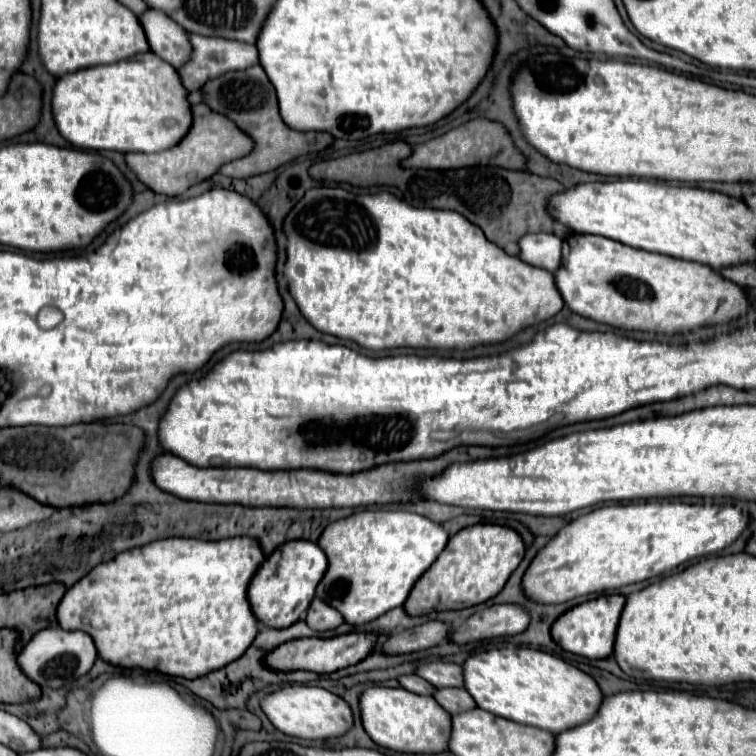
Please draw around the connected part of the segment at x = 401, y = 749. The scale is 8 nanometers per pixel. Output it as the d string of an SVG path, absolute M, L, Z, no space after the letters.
M368 687L362 691L360 699L360 719L364 731L370 739L386 749L398 753L440 753L448 749L448 717L432 697L422 697L408 693L406 689L390 689L390 687Z

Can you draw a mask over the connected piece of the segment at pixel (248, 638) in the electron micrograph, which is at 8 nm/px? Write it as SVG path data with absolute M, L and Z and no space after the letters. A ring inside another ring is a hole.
M174 537L174 539L154 541L152 545L146 545L144 549L136 547L136 549L130 549L128 553L120 553L120 557L114 557L112 561L96 565L96 569L92 569L92 573L88 573L76 585L72 585L58 605L58 623L62 629L68 629L68 631L72 631L72 629L86 631L96 641L98 655L112 665L158 669L160 673L166 673L166 675L196 679L196 677L202 677L204 673L210 673L212 669L220 669L220 667L228 665L230 661L240 659L246 653L246 649L254 643L256 635L260 633L260 621L256 619L256 615L252 613L250 603L248 603L248 587L250 587L252 577L256 575L256 571L260 569L260 565L264 561L266 561L266 555L262 553L260 543L254 539L248 539L248 537L220 539L220 541L196 541L196 539Z

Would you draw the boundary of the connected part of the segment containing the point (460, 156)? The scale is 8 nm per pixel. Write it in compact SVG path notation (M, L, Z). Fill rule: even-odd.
M472 119L456 129L450 129L442 137L430 139L424 145L416 145L412 155L402 161L404 167L412 169L460 169L472 165L496 165L504 169L524 169L524 157L514 147L504 125L488 119Z

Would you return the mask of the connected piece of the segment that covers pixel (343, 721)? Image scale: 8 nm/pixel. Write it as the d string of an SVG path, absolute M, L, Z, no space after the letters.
M288 685L274 693L268 693L260 701L260 707L278 731L282 731L290 737L300 737L300 739L338 737L338 735L344 735L352 725L352 711L350 711L348 703L322 687Z

